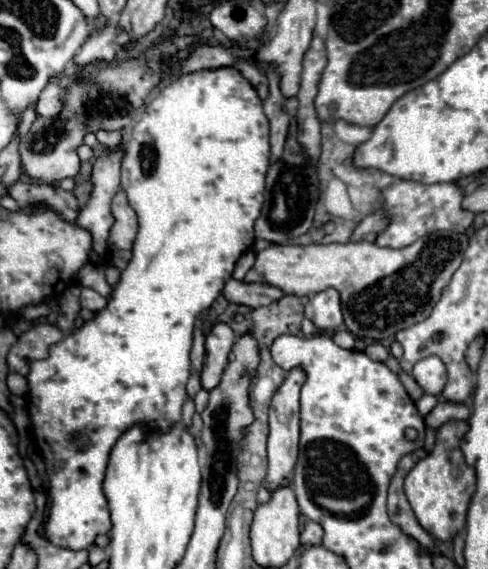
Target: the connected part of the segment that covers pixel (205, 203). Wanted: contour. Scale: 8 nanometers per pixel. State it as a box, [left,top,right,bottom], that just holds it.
[28,66,270,550]

